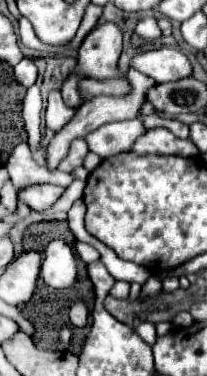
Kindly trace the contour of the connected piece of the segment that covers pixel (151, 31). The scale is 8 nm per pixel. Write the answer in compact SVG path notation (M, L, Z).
M146 16L146 18L140 18L140 22L136 24L134 28L134 36L144 40L144 42L150 42L150 40L156 40L162 36L160 28L154 26L154 16Z

